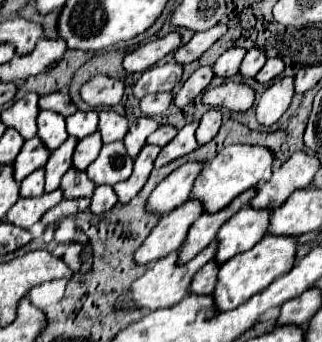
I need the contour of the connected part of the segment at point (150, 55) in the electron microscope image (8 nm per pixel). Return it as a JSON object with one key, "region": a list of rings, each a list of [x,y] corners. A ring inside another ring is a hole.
{"region":[[[173,31],[161,39],[149,41],[145,45],[139,45],[135,51],[125,55],[123,67],[129,73],[143,73],[149,67],[153,67],[157,61],[161,61],[167,53],[175,51],[181,45],[181,33]]]}

